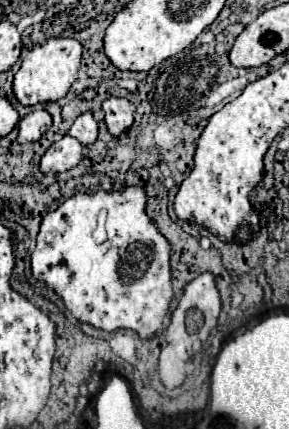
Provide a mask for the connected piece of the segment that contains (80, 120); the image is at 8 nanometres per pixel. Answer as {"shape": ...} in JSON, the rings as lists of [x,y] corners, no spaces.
{"shape":[[[92,112],[80,114],[80,116],[74,120],[74,124],[72,124],[72,128],[68,130],[68,134],[74,136],[74,138],[78,138],[84,146],[92,144],[92,142],[96,140],[96,136],[98,136],[98,122],[94,120]]]}

